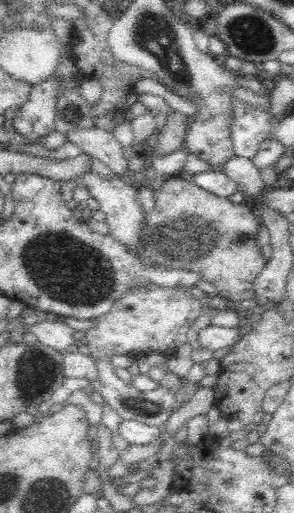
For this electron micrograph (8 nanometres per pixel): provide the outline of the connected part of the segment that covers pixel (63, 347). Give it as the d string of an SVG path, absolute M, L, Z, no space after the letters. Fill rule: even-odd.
M41 321L33 327L25 327L25 333L33 333L39 343L53 347L63 355L75 349L73 343L77 339L77 333L65 321Z

